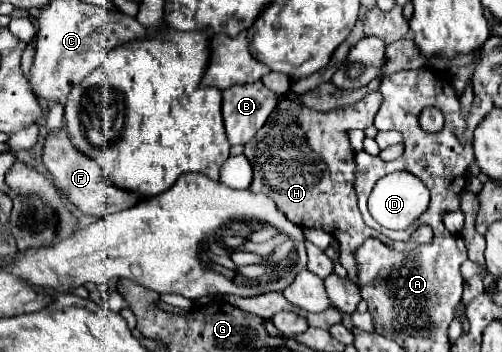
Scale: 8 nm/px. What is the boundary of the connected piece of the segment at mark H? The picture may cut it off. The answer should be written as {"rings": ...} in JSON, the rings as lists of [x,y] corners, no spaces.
{"rings":[[[379,91],[365,95],[361,101],[357,101],[351,107],[333,109],[329,113],[319,113],[319,111],[303,107],[297,99],[281,97],[277,103],[277,109],[273,109],[273,113],[269,115],[269,121],[263,125],[263,129],[257,131],[257,135],[249,143],[245,143],[245,157],[253,165],[251,191],[271,197],[275,201],[277,209],[281,209],[289,217],[289,221],[293,221],[295,225],[299,225],[303,229],[315,227],[315,229],[323,229],[323,231],[331,233],[341,243],[341,259],[339,261],[347,269],[351,281],[355,281],[355,271],[357,271],[355,251],[367,237],[377,237],[397,251],[409,251],[415,247],[415,245],[405,245],[401,241],[387,239],[379,231],[367,227],[361,213],[359,213],[359,207],[357,207],[357,197],[355,197],[355,189],[353,189],[355,159],[353,159],[353,149],[351,149],[349,139],[347,139],[347,131],[357,129],[357,127],[359,129],[369,127],[375,119],[379,107],[381,107],[381,93]]]}

